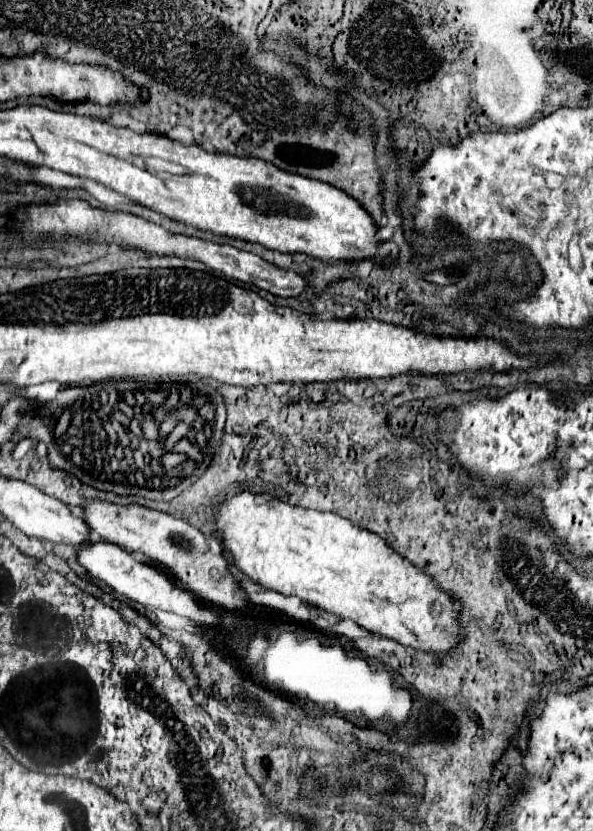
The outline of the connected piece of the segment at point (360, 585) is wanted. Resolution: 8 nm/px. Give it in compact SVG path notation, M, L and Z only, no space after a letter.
M242 491L214 507L214 523L224 551L234 559L234 565L264 589L300 597L302 601L328 613L348 617L372 633L394 637L394 641L402 645L432 651L438 657L458 643L458 605L446 593L442 593L442 589L438 589L424 571L416 569L410 561L388 547L382 537L352 525L352 521L342 519L340 515L294 507L268 493L256 495Z

